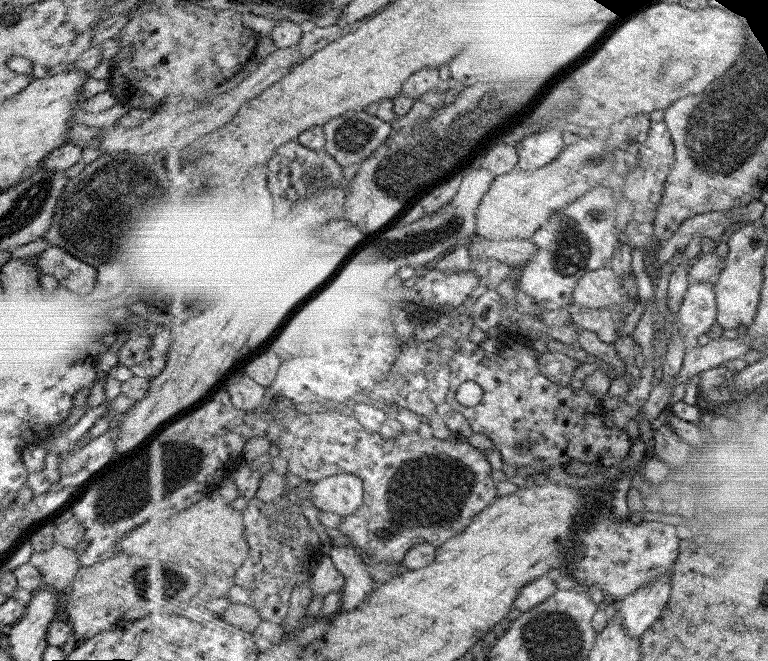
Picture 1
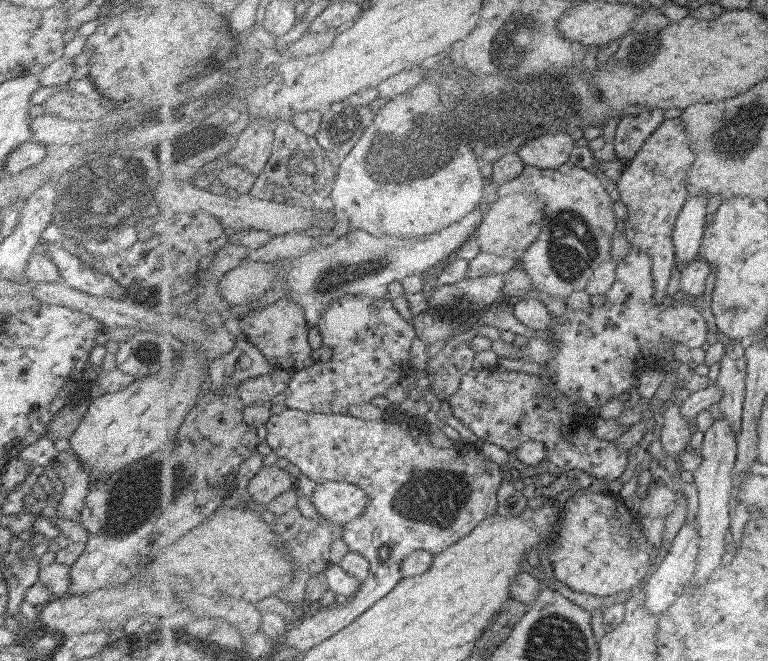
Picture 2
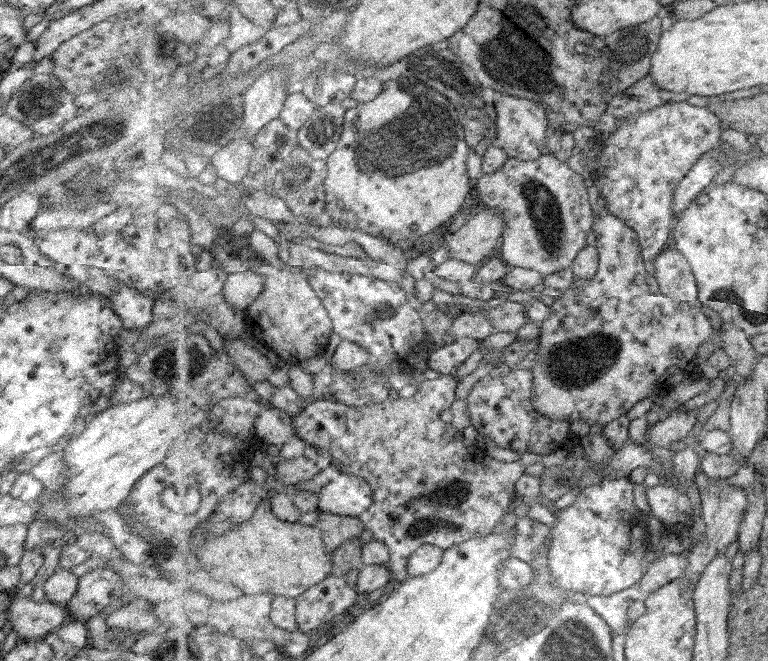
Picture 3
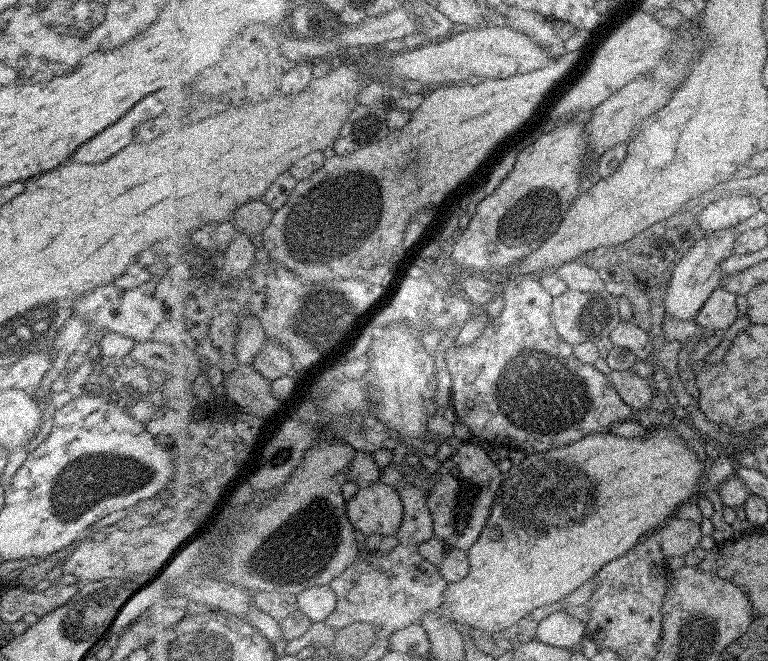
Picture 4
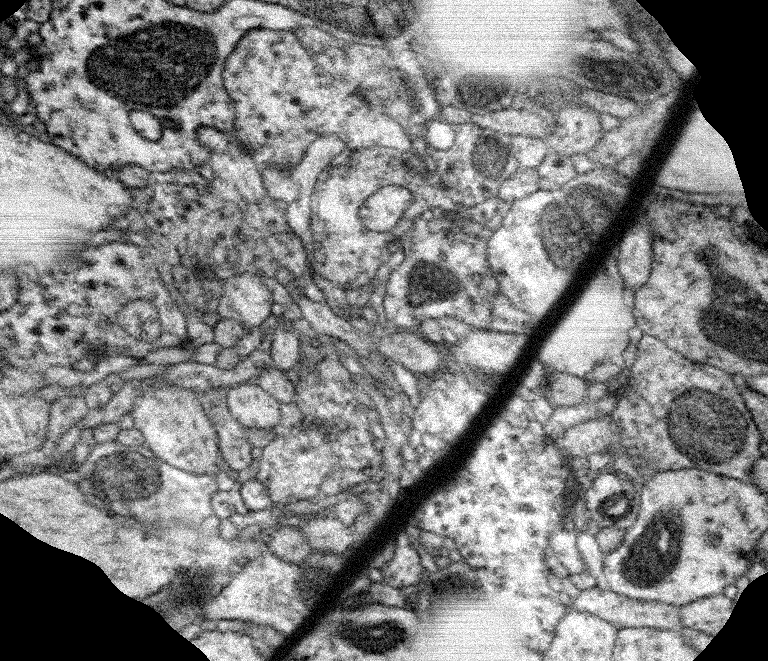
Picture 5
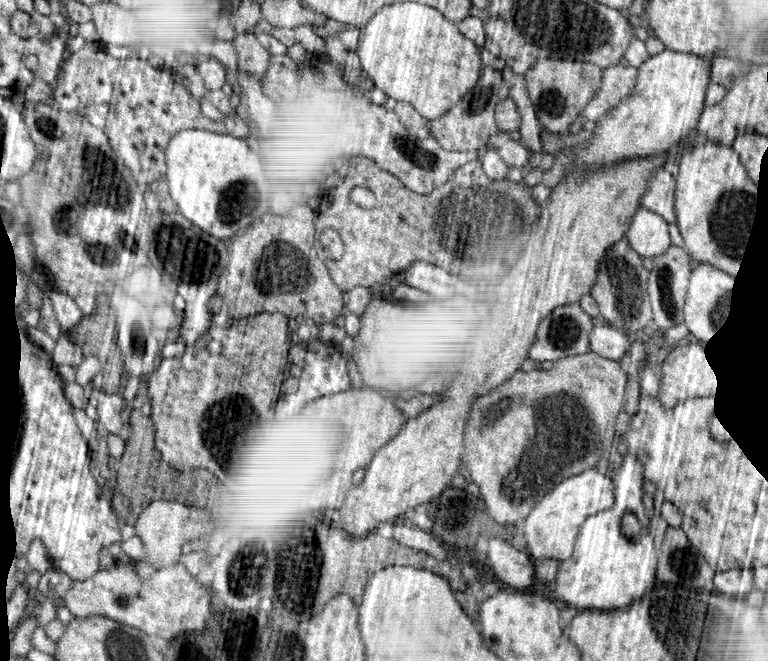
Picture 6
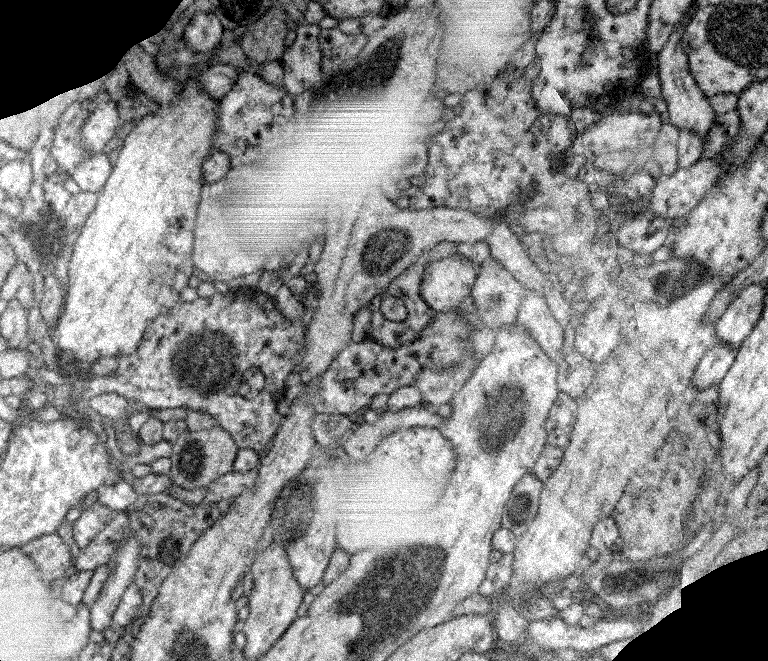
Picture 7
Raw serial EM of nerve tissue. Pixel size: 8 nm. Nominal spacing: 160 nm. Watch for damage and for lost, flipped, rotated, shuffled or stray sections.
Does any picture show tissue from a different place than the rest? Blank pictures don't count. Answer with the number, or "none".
6

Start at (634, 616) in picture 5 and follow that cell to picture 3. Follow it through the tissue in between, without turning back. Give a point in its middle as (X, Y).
(749, 415)

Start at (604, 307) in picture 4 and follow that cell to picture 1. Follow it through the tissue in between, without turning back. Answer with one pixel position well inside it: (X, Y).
(601, 290)

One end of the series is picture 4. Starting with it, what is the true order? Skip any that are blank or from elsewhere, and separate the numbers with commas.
4, 7, 1, 2, 3, 5

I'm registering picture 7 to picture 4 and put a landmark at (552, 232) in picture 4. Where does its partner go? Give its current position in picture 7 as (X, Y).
(267, 506)

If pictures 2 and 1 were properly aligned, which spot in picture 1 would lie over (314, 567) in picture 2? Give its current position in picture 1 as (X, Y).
(304, 555)

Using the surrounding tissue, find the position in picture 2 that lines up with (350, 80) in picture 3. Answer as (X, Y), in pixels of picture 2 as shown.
(366, 81)

